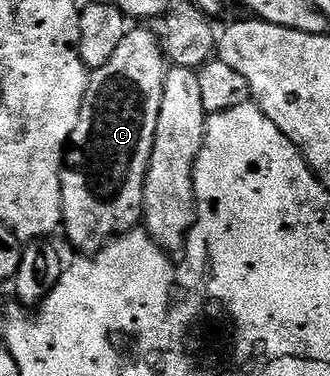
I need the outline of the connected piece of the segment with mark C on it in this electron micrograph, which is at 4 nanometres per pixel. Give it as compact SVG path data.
M127 29L124 40L120 40L108 64L90 74L90 83L78 113L78 123L70 133L61 170L61 229L66 230L67 240L78 252L97 251L111 238L137 227L143 221L142 192L152 154L156 120L162 103L162 85L168 69L161 45L151 31L150 34L146 30Z

